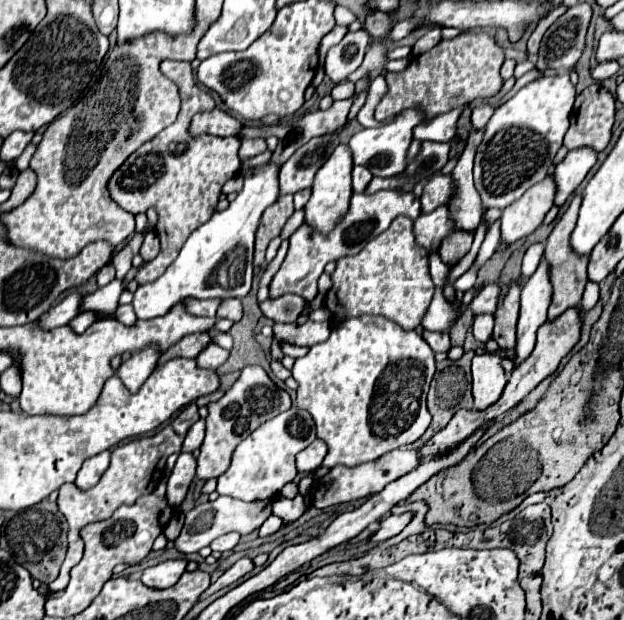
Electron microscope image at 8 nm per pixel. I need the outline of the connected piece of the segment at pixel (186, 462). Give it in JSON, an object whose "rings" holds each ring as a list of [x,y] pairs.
{"rings":[[[180,454],[168,478],[168,492],[166,492],[166,498],[174,508],[178,508],[180,502],[184,500],[188,486],[194,480],[194,474],[196,474],[196,458],[192,454]]]}

